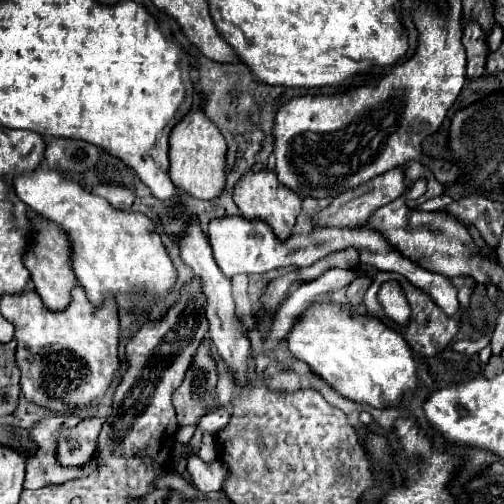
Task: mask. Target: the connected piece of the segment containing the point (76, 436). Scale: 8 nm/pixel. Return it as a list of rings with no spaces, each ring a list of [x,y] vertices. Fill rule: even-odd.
[[[104,417],[80,421],[76,427],[62,429],[56,439],[56,461],[62,467],[82,467],[92,459],[96,437],[104,425]]]

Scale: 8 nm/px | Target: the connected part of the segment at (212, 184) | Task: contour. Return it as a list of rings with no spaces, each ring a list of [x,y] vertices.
[[[190,109],[184,121],[170,131],[170,179],[176,187],[198,199],[214,199],[224,189],[226,141],[202,109]]]

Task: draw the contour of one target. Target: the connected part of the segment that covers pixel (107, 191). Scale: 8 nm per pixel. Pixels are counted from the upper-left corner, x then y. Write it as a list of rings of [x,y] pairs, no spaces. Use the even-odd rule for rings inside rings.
[[[112,183],[110,185],[98,185],[92,189],[92,193],[104,197],[116,209],[130,209],[134,203],[134,191],[124,187],[124,185],[112,185]]]

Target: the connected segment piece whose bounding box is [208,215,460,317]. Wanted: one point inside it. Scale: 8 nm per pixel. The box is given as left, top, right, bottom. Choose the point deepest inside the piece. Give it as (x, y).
(240, 245)

